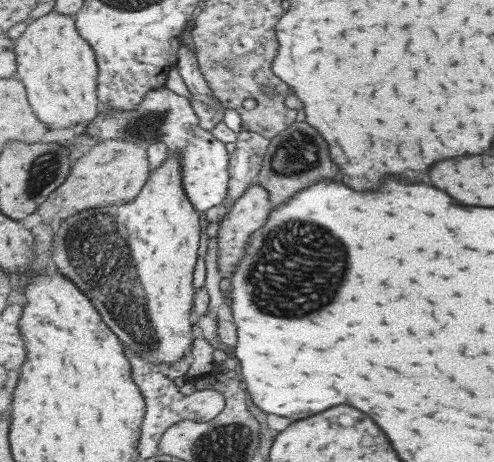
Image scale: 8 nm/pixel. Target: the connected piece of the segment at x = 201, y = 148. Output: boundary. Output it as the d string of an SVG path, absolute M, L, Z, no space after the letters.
M163 87L151 91L143 103L132 111L117 109L108 113L102 108L95 123L88 126L86 134L91 134L93 136L91 139L95 143L120 138L125 141L135 141L148 148L156 142L164 142L168 154L180 152L180 161L184 164L184 189L197 210L209 210L217 204L223 204L228 198L232 175L231 155L225 148L226 142L219 140L210 130L201 126L201 119L197 116L191 99L175 94L169 88Z

